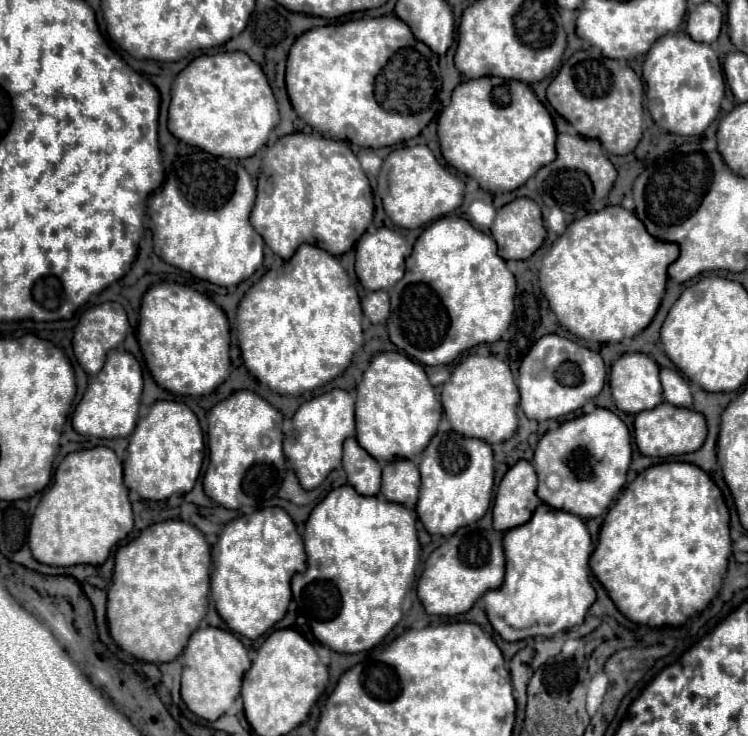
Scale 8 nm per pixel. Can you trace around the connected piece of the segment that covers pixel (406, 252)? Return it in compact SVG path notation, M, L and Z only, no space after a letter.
M381 227L375 233L365 233L357 247L357 259L355 259L355 273L361 281L361 285L367 291L379 291L379 289L391 289L405 273L405 259L411 255L411 249L403 235L399 235L393 229Z

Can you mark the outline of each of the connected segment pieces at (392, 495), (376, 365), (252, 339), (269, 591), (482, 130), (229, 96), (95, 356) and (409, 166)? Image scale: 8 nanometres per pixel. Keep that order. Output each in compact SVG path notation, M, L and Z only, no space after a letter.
M395 461L383 467L381 493L387 501L415 509L419 493L419 469L413 461Z
M397 351L379 353L363 373L363 381L357 385L355 439L377 461L395 461L399 457L413 459L437 433L441 415L441 403L437 401L423 367Z
M305 243L305 245L301 245L301 247L295 251L295 255L291 257L291 261L287 261L287 263L281 265L279 269L269 269L269 271L245 293L245 297L241 299L239 309L237 309L237 339L239 339L243 363L245 363L245 367L247 367L261 383L265 383L271 391L275 391L275 393L279 393L279 395L301 395L303 391L313 391L315 387L321 387L321 385L333 381L337 375L341 375L341 373L349 367L355 351L363 345L361 319L363 319L363 313L361 313L361 303L359 303L357 289L355 289L355 285L351 283L349 275L343 271L343 267L341 267L341 263L339 263L339 258L331 255L331 253L327 253L327 251L323 251L323 249L319 249L319 247L315 247L315 245L307 245L307 243Z
M269 507L255 511L251 515L241 515L239 519L227 523L219 535L219 541L211 547L213 571L211 571L211 597L215 601L219 617L227 627L247 639L259 639L287 613L292 600L291 580L295 573L307 569L307 557L303 549L303 539L299 537L295 523L281 507Z
M481 77L459 83L453 91L451 103L443 109L439 117L437 135L443 159L457 171L475 179L481 185L481 189L489 193L507 193L519 189L543 165L549 165L555 159L557 133L553 119L549 111L543 107L543 103L535 97L531 87L523 85L521 81L507 81L501 77Z
M241 51L201 55L173 81L169 103L169 131L193 147L227 159L255 155L279 123L273 91L257 63Z
M103 303L81 315L81 319L75 327L75 333L73 333L73 351L75 351L79 365L85 369L85 373L89 373L89 375L99 373L99 369L105 363L107 353L111 349L115 349L119 343L123 343L127 329L129 329L127 315L119 303Z
M427 145L404 146L391 151L389 157L383 161L377 181L377 191L383 199L387 217L397 227L405 229L423 227L425 223L455 211L463 201L465 189L465 183L459 177L455 177L443 165L437 163L435 155Z

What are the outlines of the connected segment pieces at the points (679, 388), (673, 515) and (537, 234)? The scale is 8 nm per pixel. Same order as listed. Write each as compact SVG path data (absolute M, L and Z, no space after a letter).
M661 369L661 385L663 385L663 399L675 407L691 409L694 396L691 397L689 381L673 369Z
M659 463L639 473L609 509L589 567L607 589L617 609L633 623L649 627L681 627L689 617L701 613L721 591L731 545L729 513L722 493L711 477L691 463Z
M527 197L503 205L497 211L491 235L505 261L529 259L547 237L539 205Z

